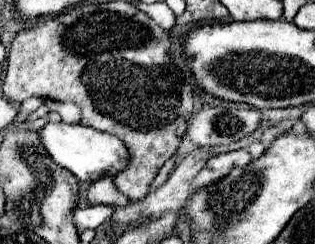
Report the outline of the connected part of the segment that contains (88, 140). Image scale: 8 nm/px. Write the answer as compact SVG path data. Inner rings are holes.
M48 121L38 131L38 135L40 135L40 143L44 143L44 149L48 151L48 155L52 155L54 163L68 169L70 173L74 173L78 177L78 181L96 181L104 175L114 177L128 163L128 151L124 147L124 143L118 137L96 131L92 127L68 125L64 121L60 121L60 123Z

